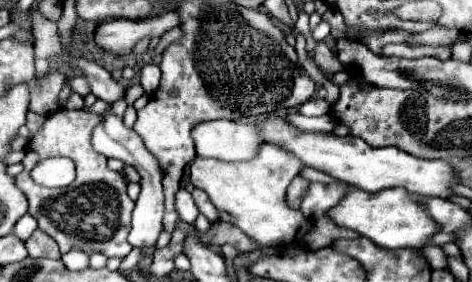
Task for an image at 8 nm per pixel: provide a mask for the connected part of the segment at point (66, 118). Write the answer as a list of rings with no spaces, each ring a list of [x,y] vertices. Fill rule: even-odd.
[[[64,107],[50,113],[44,125],[30,137],[26,157],[22,161],[24,171],[16,177],[16,187],[26,195],[30,203],[28,213],[38,221],[38,227],[58,243],[60,253],[80,249],[88,255],[98,251],[106,257],[124,259],[132,251],[126,237],[130,233],[130,215],[134,209],[134,201],[126,195],[124,175],[110,171],[106,165],[106,157],[90,147],[90,131],[94,129],[94,123],[98,123],[98,119],[100,115],[70,111]],[[50,157],[68,157],[76,163],[76,179],[72,181],[72,185],[62,189],[48,189],[36,185],[30,179],[30,169],[38,161]]]

